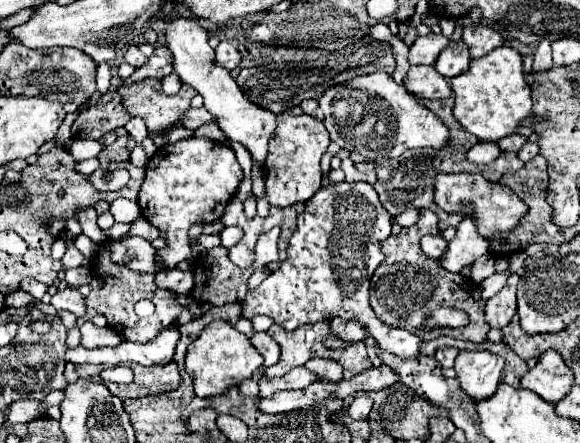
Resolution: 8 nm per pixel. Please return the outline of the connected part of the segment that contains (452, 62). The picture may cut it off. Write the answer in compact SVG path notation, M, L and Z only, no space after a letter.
M451 42L437 56L435 70L445 78L453 78L453 76L463 74L469 68L469 62L471 58L469 58L469 50L465 48L465 42Z

